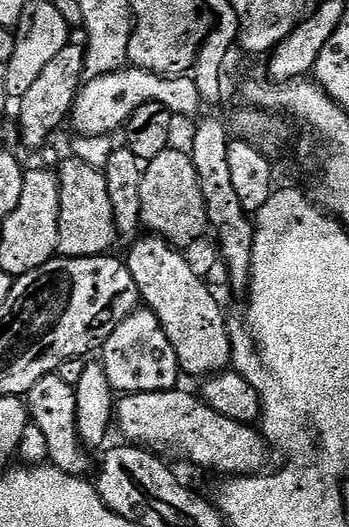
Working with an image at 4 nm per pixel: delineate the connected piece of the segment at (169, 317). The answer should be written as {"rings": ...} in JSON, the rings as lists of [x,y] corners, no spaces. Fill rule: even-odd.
{"rings":[[[153,235],[139,236],[125,254],[126,266],[132,279],[136,279],[139,298],[145,308],[160,319],[176,351],[178,368],[183,374],[191,373],[197,379],[229,370],[234,356],[232,332],[226,326],[226,313],[214,298],[215,290],[190,266],[185,252],[179,251]]]}

